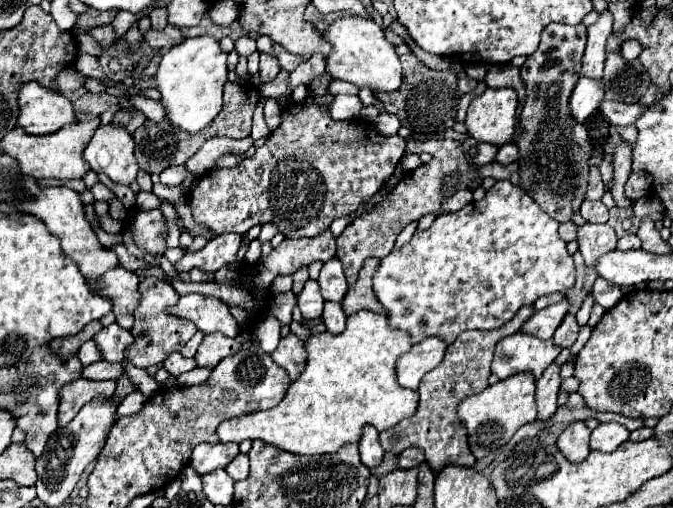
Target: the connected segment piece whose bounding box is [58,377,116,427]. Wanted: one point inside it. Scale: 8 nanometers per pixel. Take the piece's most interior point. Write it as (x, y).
(72, 396)

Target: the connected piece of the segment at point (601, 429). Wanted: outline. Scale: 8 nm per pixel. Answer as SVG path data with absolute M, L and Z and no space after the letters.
M600 423L592 435L590 435L590 449L598 449L598 451L614 451L620 443L624 443L628 439L630 431L620 425L620 423Z

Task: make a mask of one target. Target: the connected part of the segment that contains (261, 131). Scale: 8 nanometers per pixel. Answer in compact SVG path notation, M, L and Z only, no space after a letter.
M262 97L262 101L258 103L256 111L254 111L254 121L252 121L252 133L250 133L250 137L252 137L254 141L258 141L260 137L268 137L268 135L270 135L270 131L268 131L266 123L264 123L264 117L262 117L262 105L264 105L264 97Z

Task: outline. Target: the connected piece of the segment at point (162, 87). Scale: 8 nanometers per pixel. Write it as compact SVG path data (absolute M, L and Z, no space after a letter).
M192 37L172 47L162 57L154 75L156 89L160 91L160 103L166 111L166 121L188 133L198 133L208 127L212 119L220 113L226 73L226 53L220 49L214 37Z

